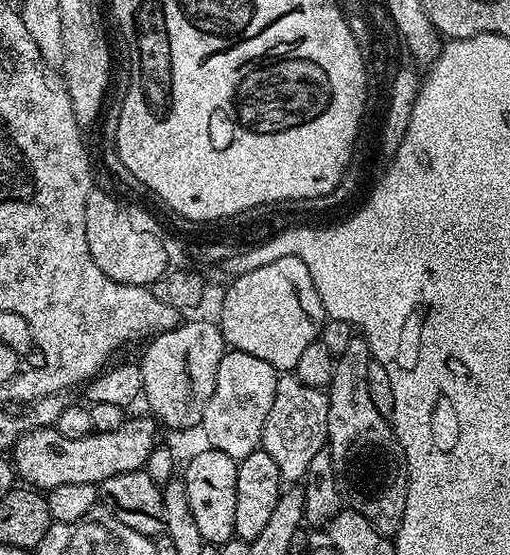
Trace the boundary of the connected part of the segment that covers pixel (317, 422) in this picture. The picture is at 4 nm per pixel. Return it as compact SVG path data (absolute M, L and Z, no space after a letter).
M285 373L278 378L275 401L271 401L271 413L263 425L261 447L279 465L279 473L286 484L293 485L304 480L307 465L311 465L315 453L326 446L329 438L327 413L329 396L322 388L303 385L296 374Z

